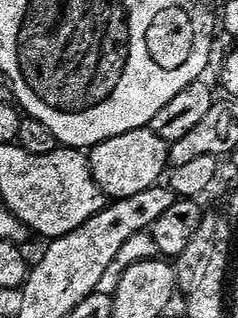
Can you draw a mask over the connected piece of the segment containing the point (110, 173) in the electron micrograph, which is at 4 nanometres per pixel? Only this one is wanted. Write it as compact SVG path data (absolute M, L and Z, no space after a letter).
M147 127L116 135L104 143L93 146L88 156L94 178L102 192L114 201L125 201L132 195L140 195L140 191L148 191L167 176L168 166L171 164L170 151L171 146L167 141L153 128Z

